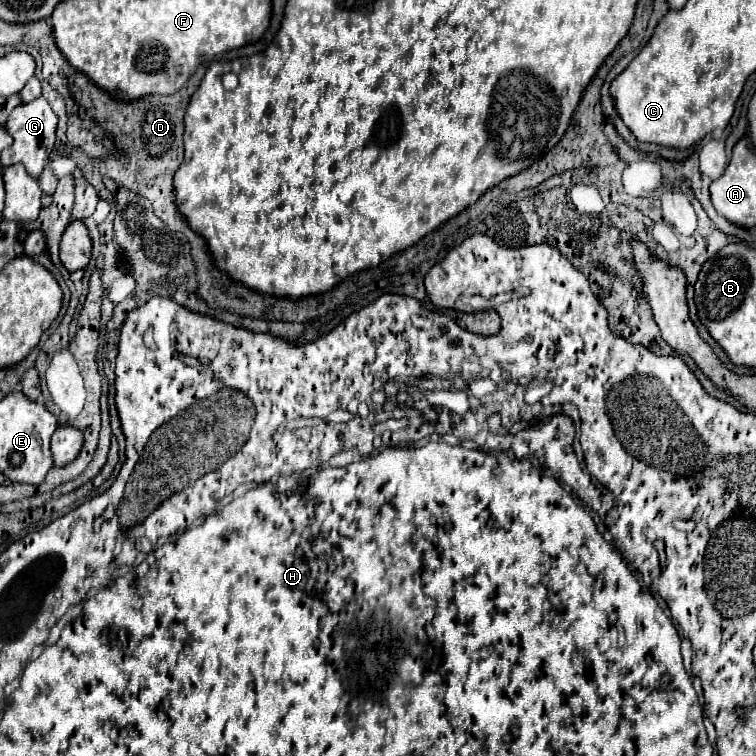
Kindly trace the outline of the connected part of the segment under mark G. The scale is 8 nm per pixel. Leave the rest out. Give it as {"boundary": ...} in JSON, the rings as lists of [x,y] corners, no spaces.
{"boundary":[[[44,97],[34,99],[30,103],[20,103],[20,107],[16,107],[12,115],[8,115],[6,119],[6,129],[14,137],[14,143],[2,151],[2,165],[8,167],[14,163],[22,163],[28,175],[38,177],[44,171],[44,161],[50,157],[50,151],[54,147],[56,123],[58,123],[58,117],[54,115],[54,111],[50,109]]]}

